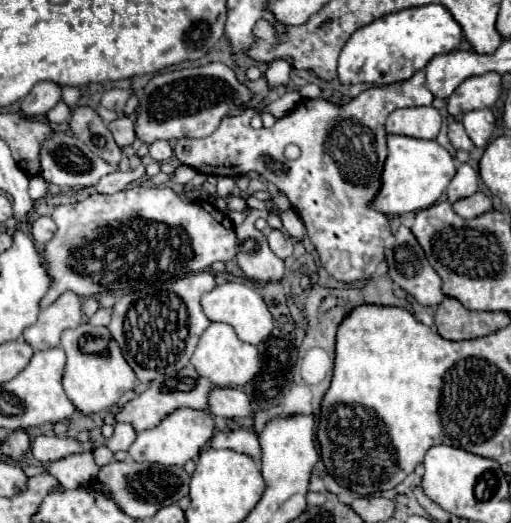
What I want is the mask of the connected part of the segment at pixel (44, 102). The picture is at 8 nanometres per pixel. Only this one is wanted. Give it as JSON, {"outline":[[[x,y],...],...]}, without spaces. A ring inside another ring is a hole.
{"outline":[[[55,81],[37,83],[21,103],[23,115],[27,115],[27,117],[45,115],[51,107],[55,107],[61,101],[61,97],[63,97],[61,91],[63,91],[61,85],[55,85]]]}

